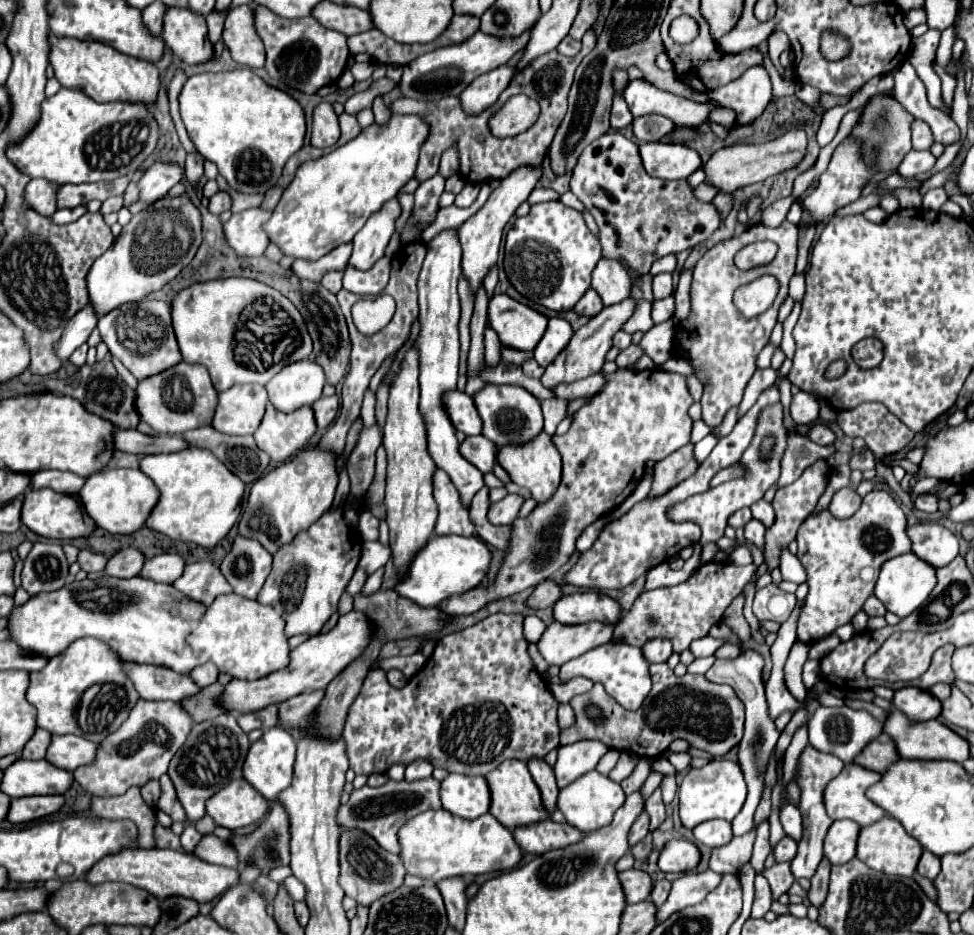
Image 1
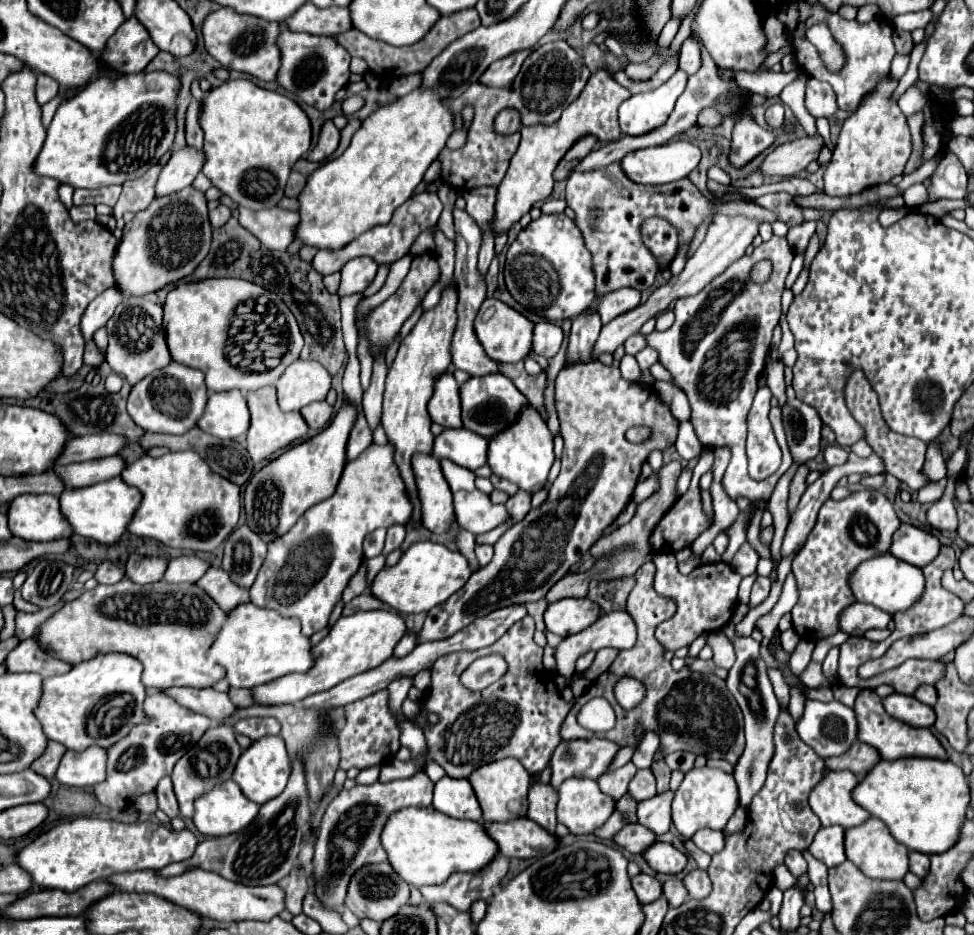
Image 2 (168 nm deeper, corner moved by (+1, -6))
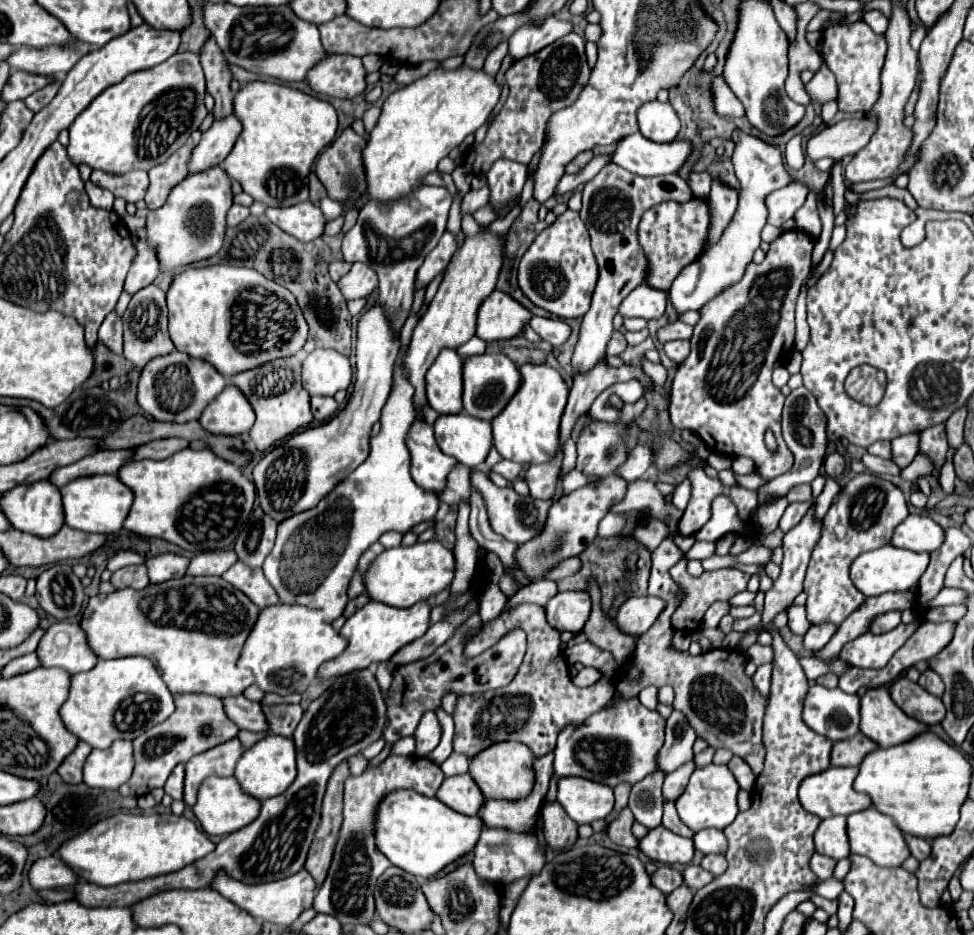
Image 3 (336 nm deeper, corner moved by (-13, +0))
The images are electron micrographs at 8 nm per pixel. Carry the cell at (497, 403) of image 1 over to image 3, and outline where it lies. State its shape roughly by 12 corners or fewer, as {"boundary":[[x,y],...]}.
{"boundary":[[506,355],[464,361],[464,411],[492,421],[522,385]]}

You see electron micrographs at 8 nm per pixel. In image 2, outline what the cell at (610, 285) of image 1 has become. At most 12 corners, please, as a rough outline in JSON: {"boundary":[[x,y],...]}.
{"boundary":[[630,287],[604,295],[598,307],[602,323],[640,305]]}

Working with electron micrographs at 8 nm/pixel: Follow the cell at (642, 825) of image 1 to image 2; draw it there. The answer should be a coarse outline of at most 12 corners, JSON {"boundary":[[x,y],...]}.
{"boundary":[[668,789],[638,803],[638,823],[658,837],[672,825]]}

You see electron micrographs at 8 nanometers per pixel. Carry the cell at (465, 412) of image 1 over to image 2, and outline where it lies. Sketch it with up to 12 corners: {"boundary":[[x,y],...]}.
{"boundary":[[452,373],[434,383],[428,413],[442,427],[462,427],[460,393]]}

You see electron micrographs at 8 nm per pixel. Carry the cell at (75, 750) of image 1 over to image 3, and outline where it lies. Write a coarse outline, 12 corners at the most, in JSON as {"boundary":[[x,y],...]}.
{"boundary":[[132,741],[92,749],[88,787],[118,789],[132,775]]}

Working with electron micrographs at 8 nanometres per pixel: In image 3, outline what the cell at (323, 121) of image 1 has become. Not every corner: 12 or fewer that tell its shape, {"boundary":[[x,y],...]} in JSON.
{"boundary":[[346,127],[318,157],[334,201],[364,189],[366,141]]}

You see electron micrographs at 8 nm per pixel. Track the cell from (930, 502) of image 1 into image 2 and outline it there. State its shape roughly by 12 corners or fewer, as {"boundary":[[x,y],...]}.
{"boundary":[[952,477],[942,499],[928,509],[928,523],[938,531],[958,529],[952,507]]}

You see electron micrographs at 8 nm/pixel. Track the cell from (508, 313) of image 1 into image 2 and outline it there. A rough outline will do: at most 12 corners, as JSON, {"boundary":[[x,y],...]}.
{"boundary":[[486,299],[474,333],[486,355],[516,363],[532,349],[532,321]]}

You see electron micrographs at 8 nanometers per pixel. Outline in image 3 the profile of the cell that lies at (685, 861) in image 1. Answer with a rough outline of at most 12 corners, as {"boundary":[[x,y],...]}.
{"boundary":[[654,827],[640,851],[656,863],[690,863],[692,839]]}

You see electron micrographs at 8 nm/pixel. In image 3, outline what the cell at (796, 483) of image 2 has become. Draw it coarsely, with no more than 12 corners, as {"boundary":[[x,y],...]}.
{"boundary":[[796,485],[788,495],[788,503],[812,501],[810,485]]}

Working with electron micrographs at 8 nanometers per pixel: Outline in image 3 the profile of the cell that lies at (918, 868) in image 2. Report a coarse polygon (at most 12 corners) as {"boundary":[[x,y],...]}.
{"boundary":[[906,835],[912,857],[924,861],[930,857],[926,839]]}

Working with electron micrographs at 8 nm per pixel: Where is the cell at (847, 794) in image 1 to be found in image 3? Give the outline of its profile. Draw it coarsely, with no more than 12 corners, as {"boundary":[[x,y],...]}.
{"boundary":[[830,767],[802,781],[800,803],[820,819],[870,807],[854,791],[858,767]]}

